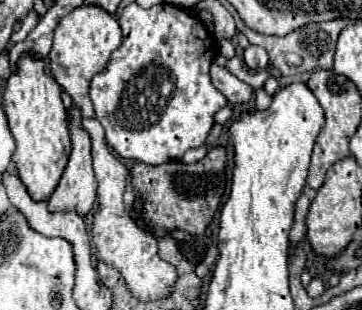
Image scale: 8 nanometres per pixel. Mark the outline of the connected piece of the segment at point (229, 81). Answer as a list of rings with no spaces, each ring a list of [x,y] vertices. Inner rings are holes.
[[[212,64],[210,76],[214,86],[228,98],[230,104],[246,104],[254,96],[254,88],[248,86],[246,82],[238,80],[234,74],[228,72],[228,68]]]

